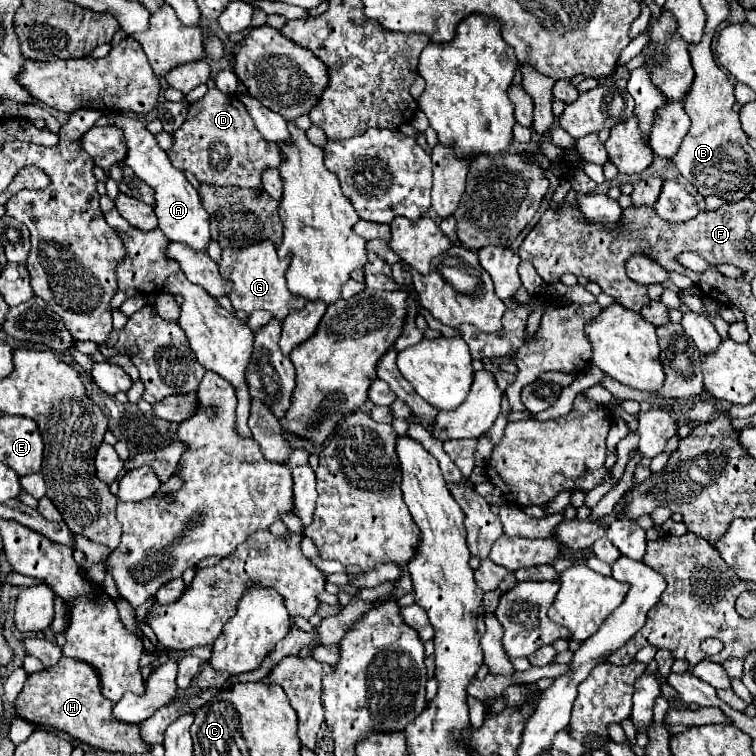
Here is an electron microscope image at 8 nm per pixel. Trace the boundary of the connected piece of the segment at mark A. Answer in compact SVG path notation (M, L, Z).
M112 112L110 120L116 128L120 128L124 132L124 142L128 148L124 162L136 172L136 176L140 180L144 180L156 192L154 212L158 216L158 228L164 232L164 236L168 240L184 242L194 250L206 250L208 242L210 242L210 216L202 208L196 188L186 180L186 176L178 168L174 168L170 164L166 152L158 146L156 138L146 130L146 126L138 118L120 114L120 112L116 112L116 114Z

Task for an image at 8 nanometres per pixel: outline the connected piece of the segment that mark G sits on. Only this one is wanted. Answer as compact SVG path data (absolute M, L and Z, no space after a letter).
M262 240L262 242L258 242L254 246L246 246L246 248L222 250L222 258L220 258L218 266L220 266L222 276L226 280L230 280L234 286L228 292L232 308L244 310L246 314L250 314L252 310L268 310L278 320L284 320L290 310L302 310L306 304L306 298L294 296L286 288L284 274L286 274L288 264L290 264L290 258L286 256L284 260L280 260L274 244L270 240Z

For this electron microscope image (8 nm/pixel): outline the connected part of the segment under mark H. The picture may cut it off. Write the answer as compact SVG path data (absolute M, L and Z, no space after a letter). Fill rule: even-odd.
M62 656L56 666L30 674L24 682L22 692L16 698L18 716L32 724L58 728L70 734L72 738L78 738L94 748L102 748L108 752L124 752L124 754L150 752L152 746L148 746L140 738L140 724L122 724L120 720L114 720L112 708L114 704L106 700L106 696L102 696L98 684L98 672L94 672L94 668L90 668L88 664L82 664L82 660L66 656Z

